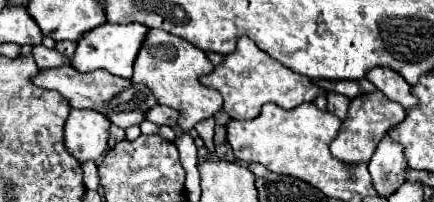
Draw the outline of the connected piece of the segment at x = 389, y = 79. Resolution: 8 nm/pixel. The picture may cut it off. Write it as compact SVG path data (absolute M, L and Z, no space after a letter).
M373 68L367 72L367 80L381 90L387 98L399 102L405 110L413 108L417 104L417 98L411 94L411 86L405 82L401 74L389 68Z

